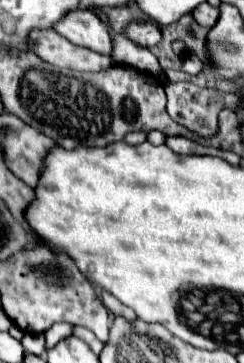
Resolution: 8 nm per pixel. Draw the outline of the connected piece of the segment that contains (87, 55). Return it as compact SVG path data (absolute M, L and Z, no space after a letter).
M35 30L29 34L33 42L31 50L45 62L67 68L67 70L81 70L81 72L101 72L113 64L109 56L97 54L89 48L81 48L71 44L67 38L55 34L55 30Z

